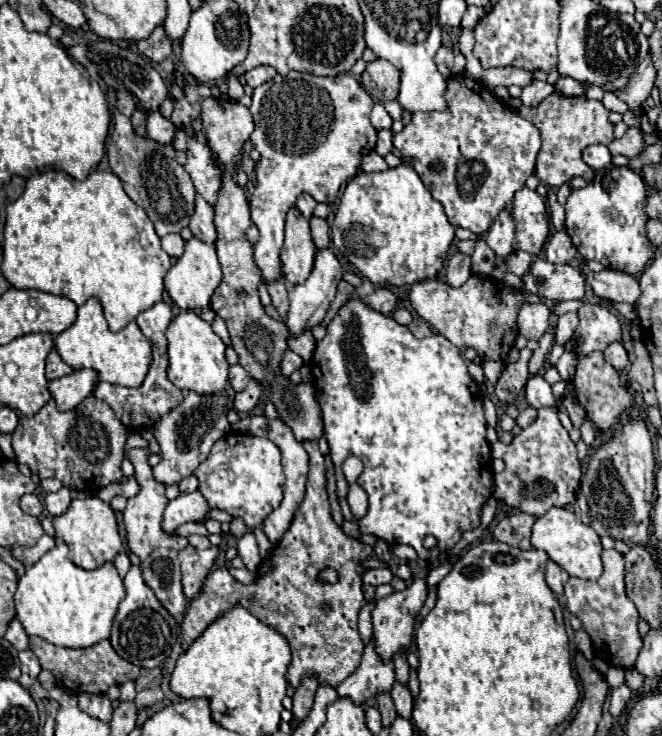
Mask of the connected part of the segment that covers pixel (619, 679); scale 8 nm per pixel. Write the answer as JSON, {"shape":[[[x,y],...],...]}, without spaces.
{"shape":[[[610,666],[608,672],[606,672],[606,682],[610,684],[610,688],[616,688],[624,682],[624,670],[616,668],[616,666]]]}

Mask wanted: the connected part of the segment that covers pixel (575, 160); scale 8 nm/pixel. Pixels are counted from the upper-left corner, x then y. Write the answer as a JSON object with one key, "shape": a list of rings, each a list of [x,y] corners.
{"shape":[[[550,94],[544,98],[538,108],[526,108],[520,100],[510,100],[510,106],[518,110],[520,116],[528,118],[542,136],[542,148],[536,160],[536,176],[540,182],[548,186],[562,186],[572,176],[582,176],[584,180],[592,180],[592,168],[582,160],[582,150],[590,144],[604,142],[606,146],[612,142],[612,124],[608,120],[608,110],[598,100],[582,100],[568,98],[564,94]]]}

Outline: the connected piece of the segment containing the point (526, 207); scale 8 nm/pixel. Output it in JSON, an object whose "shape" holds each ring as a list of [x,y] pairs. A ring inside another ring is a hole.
{"shape":[[[524,186],[514,194],[512,214],[516,220],[514,250],[524,250],[532,256],[538,256],[548,236],[548,214],[544,198]]]}

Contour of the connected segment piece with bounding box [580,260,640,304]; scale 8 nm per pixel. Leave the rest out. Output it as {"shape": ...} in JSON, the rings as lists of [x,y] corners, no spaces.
{"shape":[[[580,262],[580,270],[584,278],[592,287],[594,293],[600,298],[614,303],[636,304],[640,298],[640,286],[638,280],[626,272],[620,270],[604,269],[597,274],[590,272],[586,262]]]}

